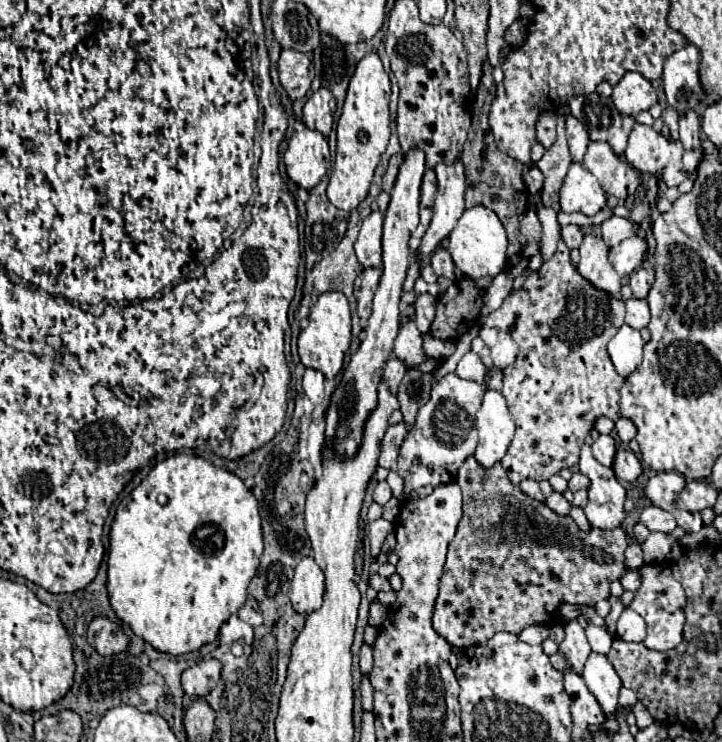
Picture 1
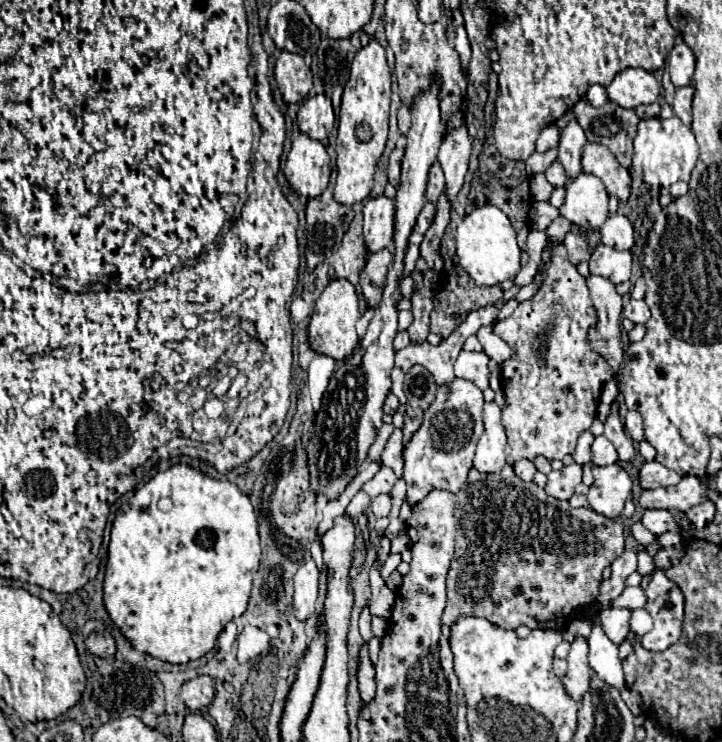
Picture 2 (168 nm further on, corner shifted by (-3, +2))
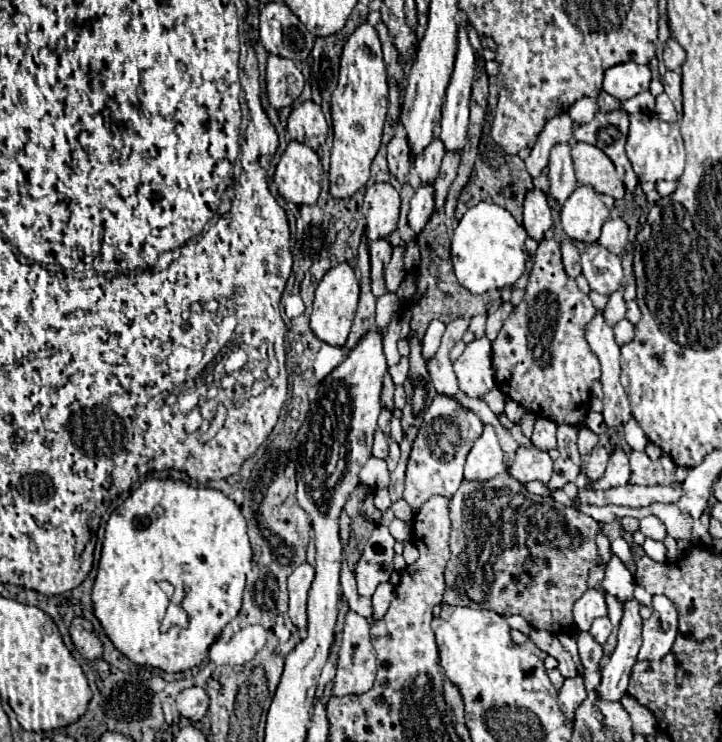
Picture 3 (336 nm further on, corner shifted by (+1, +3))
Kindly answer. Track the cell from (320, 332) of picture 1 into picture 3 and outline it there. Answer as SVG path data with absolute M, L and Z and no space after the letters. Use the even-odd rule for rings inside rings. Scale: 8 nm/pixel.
M338 263L336 267L328 269L322 281L316 287L316 297L314 297L314 307L310 315L310 327L316 333L318 339L326 341L332 347L342 347L348 339L350 325L356 315L356 305L358 305L358 279L354 275L354 269L348 263Z

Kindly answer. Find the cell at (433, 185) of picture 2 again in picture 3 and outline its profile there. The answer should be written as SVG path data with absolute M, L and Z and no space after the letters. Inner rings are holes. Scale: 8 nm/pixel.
M436 135L436 137L432 139L432 143L430 143L428 147L424 147L424 153L420 153L420 157L414 159L414 169L418 171L418 175L420 175L422 181L434 183L444 153L446 153L444 143L442 143L440 137Z

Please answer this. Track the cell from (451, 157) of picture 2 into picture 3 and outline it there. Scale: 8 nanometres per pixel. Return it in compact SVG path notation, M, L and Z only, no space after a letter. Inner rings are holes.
M466 23L458 27L458 53L456 65L446 89L446 101L442 105L442 127L440 139L444 141L448 151L458 151L466 145L468 131L468 103L470 103L470 87L474 81L474 49L468 41Z

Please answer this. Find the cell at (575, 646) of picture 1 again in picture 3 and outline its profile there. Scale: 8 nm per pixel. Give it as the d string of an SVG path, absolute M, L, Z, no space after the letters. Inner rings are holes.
M582 675L564 681L564 687L558 693L558 705L560 711L568 717L568 721L574 721L574 713L578 705L584 701L584 697L586 697L586 689L584 689Z

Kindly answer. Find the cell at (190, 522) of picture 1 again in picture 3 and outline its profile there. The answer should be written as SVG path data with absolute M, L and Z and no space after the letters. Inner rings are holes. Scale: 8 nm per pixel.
M148 479L144 481L124 503L112 512L105 526L105 535L102 544L100 563L98 563L98 575L96 575L96 583L92 589L92 603L94 603L94 615L100 621L104 633L108 635L108 639L112 641L112 645L124 655L128 657L132 663L136 665L148 665L148 667L156 667L168 673L180 673L184 669L192 669L196 665L200 665L204 661L204 657L208 655L208 647L216 641L216 637L220 635L220 631L232 621L242 607L242 591L244 591L244 581L246 581L246 573L252 567L252 549L250 549L250 541L246 535L246 519L240 513L240 507L228 499L224 493L216 491L216 489L198 489L198 487L190 487L188 483L182 481L174 481L174 479ZM158 581L170 581L174 585L174 595L172 601L174 603L182 603L186 613L188 613L188 627L182 633L180 645L172 649L172 639L170 635L160 633L160 621L164 619L169 599L165 592L158 587Z

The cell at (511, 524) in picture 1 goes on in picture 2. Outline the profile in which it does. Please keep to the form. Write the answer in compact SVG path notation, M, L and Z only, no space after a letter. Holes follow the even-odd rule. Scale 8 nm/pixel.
M504 466L502 472L498 472L498 474L482 474L476 468L472 468L468 472L466 484L458 492L456 520L458 520L458 526L456 526L456 554L454 554L454 560L452 560L452 566L450 566L450 572L448 572L446 578L448 600L442 615L442 624L444 626L452 626L452 622L456 622L456 618L466 618L466 616L480 618L482 616L482 618L488 618L488 622L492 622L492 624L496 624L500 628L512 628L512 630L516 630L520 624L526 624L528 628L562 630L562 626L568 622L568 618L572 618L572 614L580 606L590 606L592 602L596 602L604 568L608 568L624 552L624 528L622 528L622 524L618 520L604 518L604 516L596 514L590 508L572 510L568 506L568 502L560 502L560 500L548 496L534 482L522 482L514 474L512 466Z

